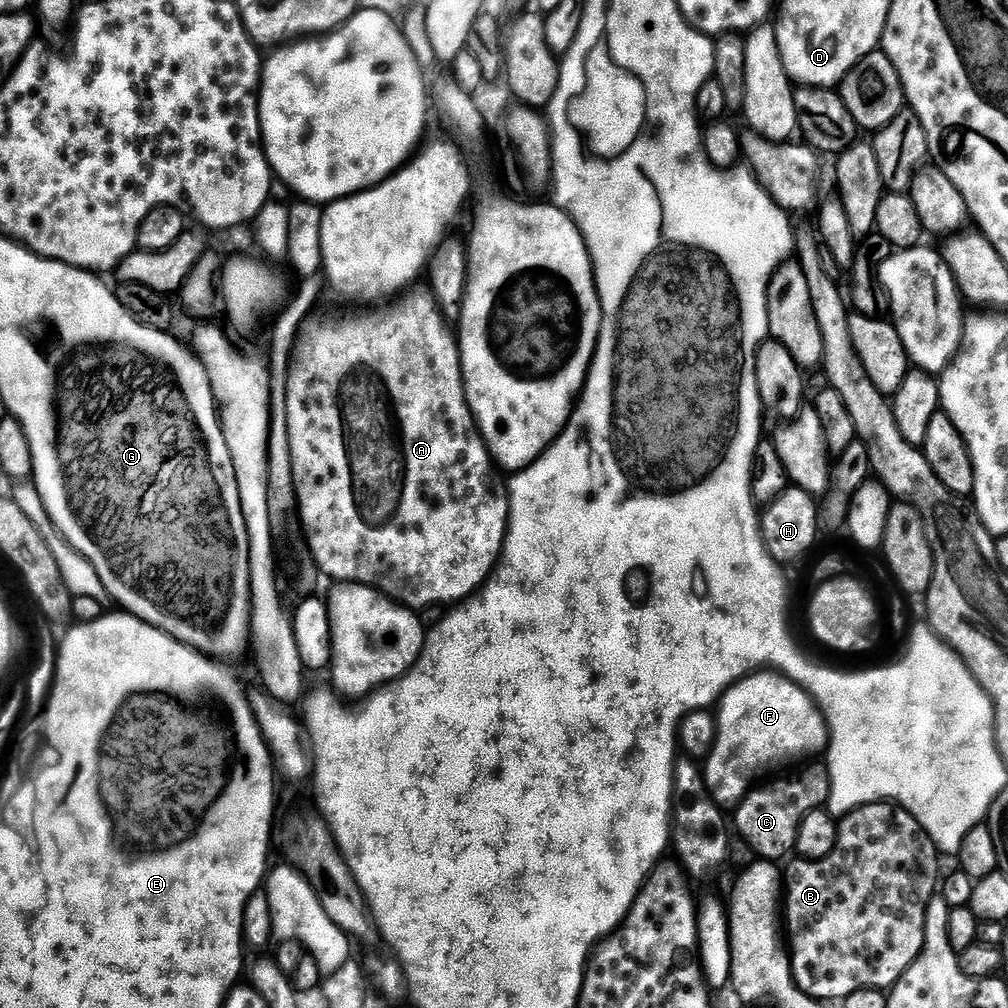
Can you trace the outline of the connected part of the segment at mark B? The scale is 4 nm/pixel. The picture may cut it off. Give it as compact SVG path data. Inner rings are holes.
M891 802L862 805L858 814L851 814L839 821L836 833L836 849L828 855L827 860L793 859L793 863L784 870L784 901L782 912L786 917L786 940L790 945L792 957L792 973L798 987L815 1000L825 1002L842 1002L850 994L867 988L891 990L895 984L910 970L918 954L924 949L924 935L926 934L926 910L933 896L937 895L938 885L942 880L940 872L941 853L933 840L928 837L926 830L912 817L907 810Z

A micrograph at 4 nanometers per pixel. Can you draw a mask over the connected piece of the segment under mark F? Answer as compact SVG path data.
M756 670L751 676L744 677L732 685L718 701L714 712L716 735L711 751L702 764L704 786L713 800L721 806L735 805L744 799L750 786L757 783L756 776L771 764L784 764L787 760L800 760L803 756L823 753L828 746L828 723L817 708L815 700L787 676L774 670Z

